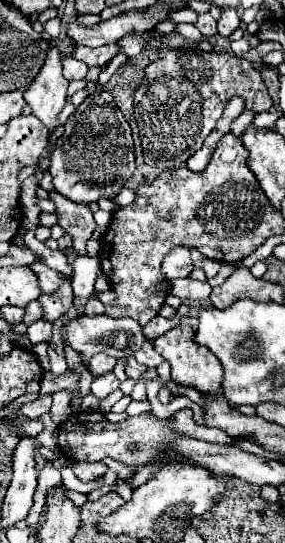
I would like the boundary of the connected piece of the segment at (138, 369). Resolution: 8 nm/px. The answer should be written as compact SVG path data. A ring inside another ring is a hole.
M128 357L128 361L126 361L126 375L128 375L130 379L140 381L146 371L148 371L148 367L144 367L142 363L138 363L134 357Z

